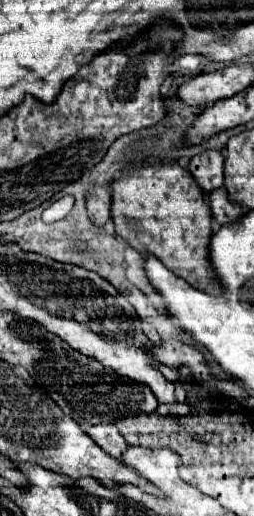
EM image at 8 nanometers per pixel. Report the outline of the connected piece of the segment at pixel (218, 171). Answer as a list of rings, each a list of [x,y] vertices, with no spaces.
[[[203,151],[189,163],[189,171],[205,195],[223,187],[223,157],[219,151]]]

